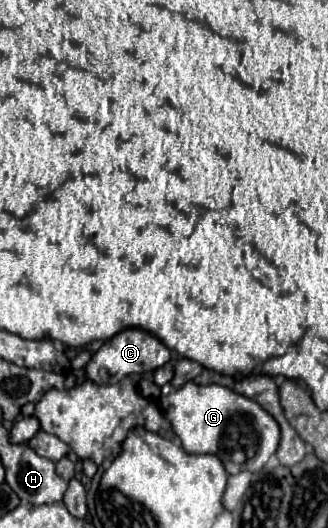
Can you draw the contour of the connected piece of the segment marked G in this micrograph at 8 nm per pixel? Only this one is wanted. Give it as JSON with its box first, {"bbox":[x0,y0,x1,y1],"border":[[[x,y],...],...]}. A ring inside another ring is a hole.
{"bbox":[160,382,280,474],"border":[[[188,382],[174,394],[162,396],[160,406],[170,406],[166,418],[182,440],[182,448],[190,454],[216,454],[222,458],[228,474],[238,474],[242,470],[258,472],[278,450],[280,428],[276,420],[258,402],[226,386],[198,386]]]}

